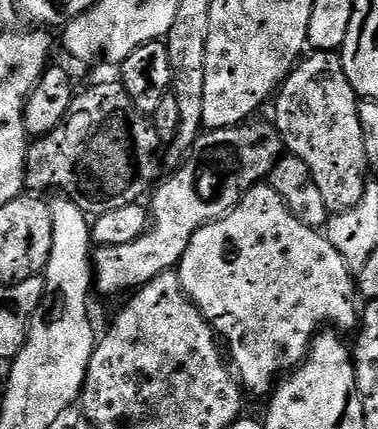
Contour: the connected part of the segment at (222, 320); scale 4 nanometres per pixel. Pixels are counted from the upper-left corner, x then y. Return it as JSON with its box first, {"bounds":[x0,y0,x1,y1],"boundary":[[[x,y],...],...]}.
{"bounds":[178,184,358,395],"boundary":[[[267,184],[250,188],[250,192],[246,192],[244,199],[227,216],[220,218],[216,222],[206,224],[202,228],[198,228],[198,232],[194,232],[194,236],[182,256],[178,273],[180,283],[188,299],[199,308],[205,320],[210,323],[213,330],[226,343],[227,349],[230,351],[231,369],[234,371],[241,387],[249,395],[271,395],[277,379],[295,370],[304,361],[304,357],[308,355],[308,347],[312,345],[312,339],[321,333],[323,326],[320,325],[323,322],[333,322],[337,326],[333,327],[340,332],[352,329],[352,331],[355,331],[358,326],[358,306],[356,310],[356,302],[358,303],[358,282],[354,277],[353,270],[347,266],[346,260],[339,254],[338,249],[334,248],[330,240],[319,229],[302,224],[302,220],[298,220],[298,216],[294,216],[290,212],[290,208],[286,208],[282,196],[278,196],[278,192],[274,192],[274,188]]]}

